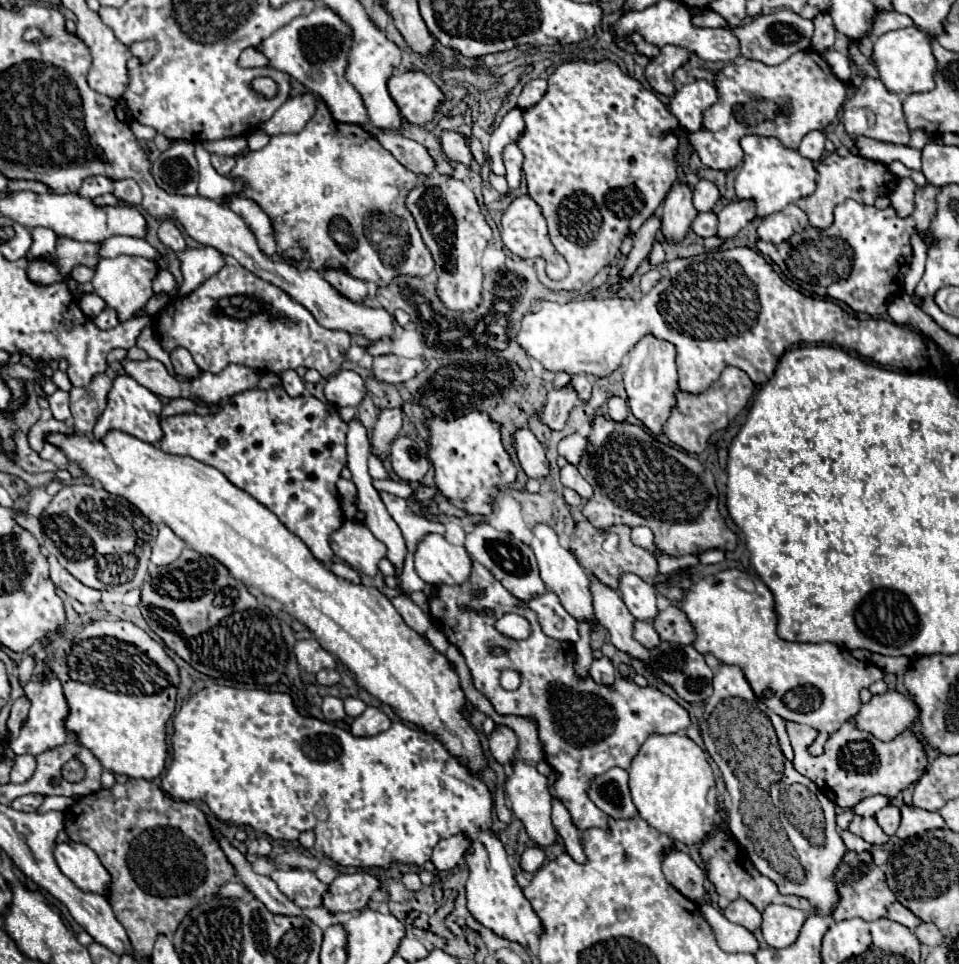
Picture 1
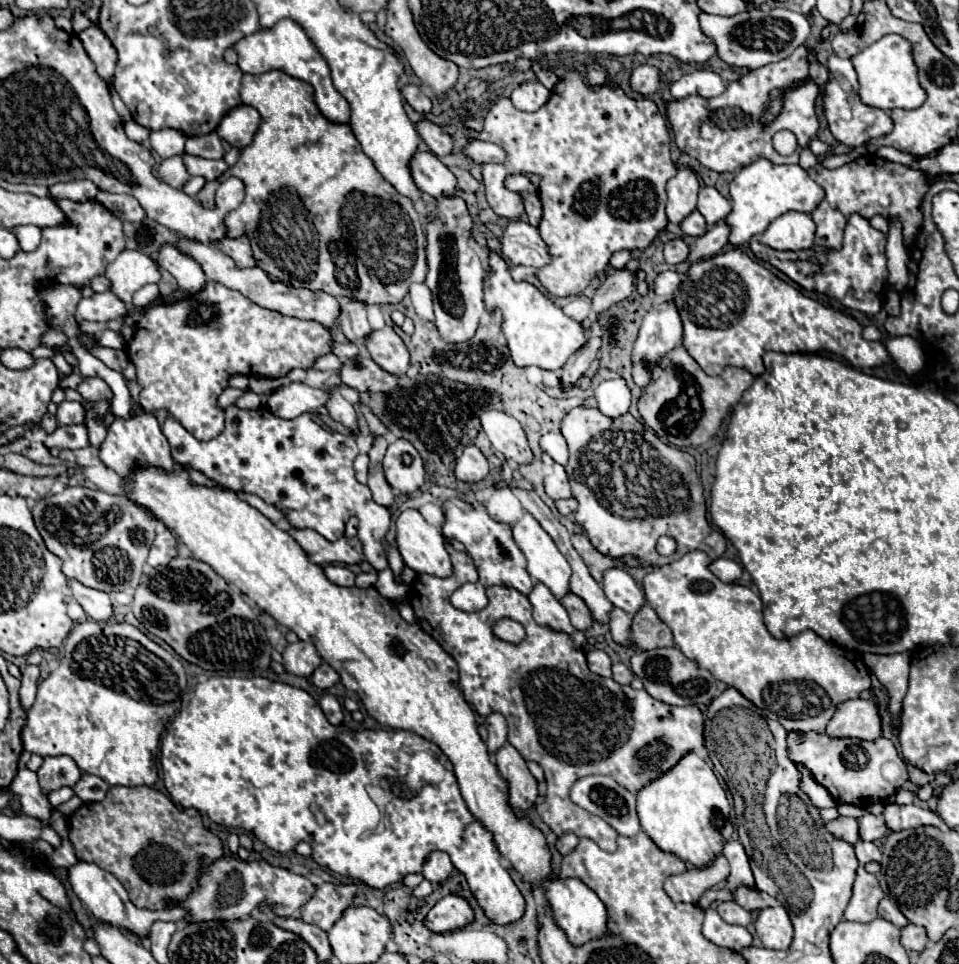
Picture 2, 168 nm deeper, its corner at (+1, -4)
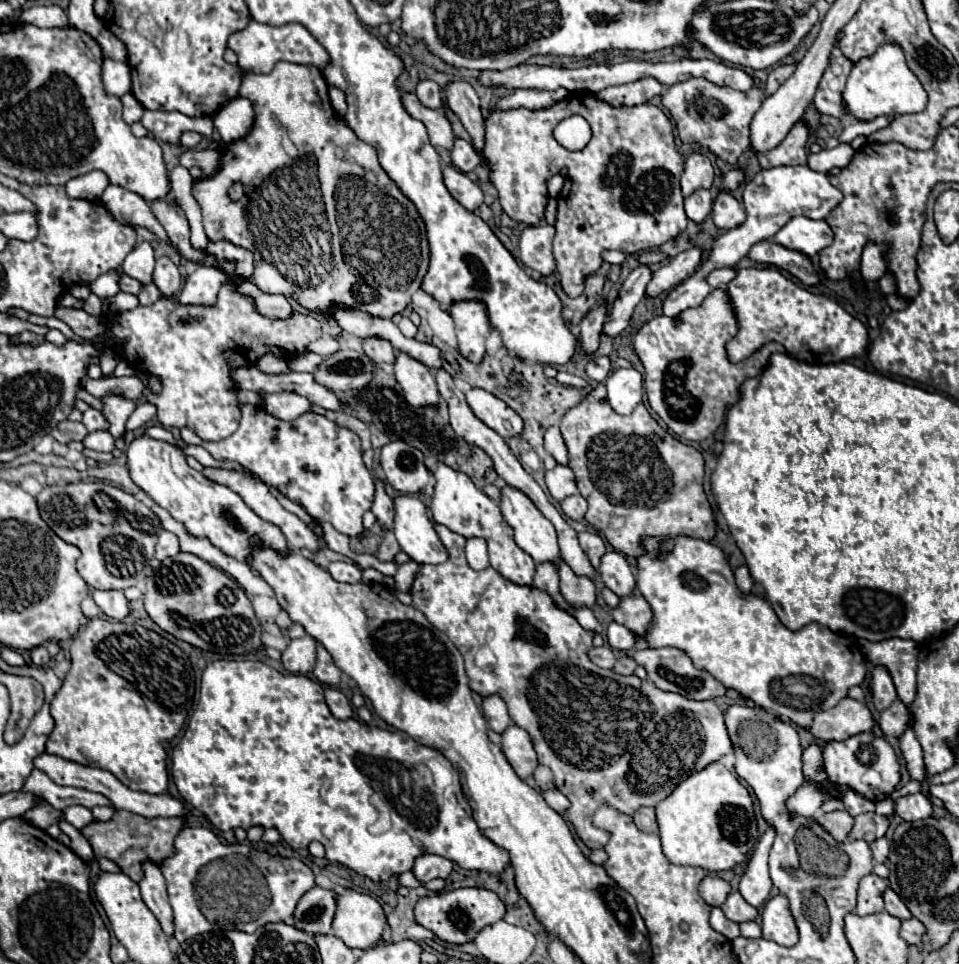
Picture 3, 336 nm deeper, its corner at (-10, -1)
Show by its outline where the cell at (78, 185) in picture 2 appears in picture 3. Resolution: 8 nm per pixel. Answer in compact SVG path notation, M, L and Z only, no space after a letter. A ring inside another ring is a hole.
M91 171L91 173L85 173L85 175L71 179L65 185L65 189L67 189L69 197L87 199L87 201L97 203L107 185L109 185L109 179L107 179L107 175L103 175L103 171Z

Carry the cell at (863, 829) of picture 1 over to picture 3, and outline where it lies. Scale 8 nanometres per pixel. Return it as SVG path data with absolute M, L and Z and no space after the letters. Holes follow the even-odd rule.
M833 811L833 813L823 813L817 817L817 821L833 835L837 843L843 843L847 835L851 833L851 827L855 819L847 811Z

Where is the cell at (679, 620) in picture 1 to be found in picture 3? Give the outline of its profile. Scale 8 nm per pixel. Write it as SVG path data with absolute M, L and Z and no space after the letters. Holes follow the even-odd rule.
M635 593L621 599L619 607L613 609L613 619L619 625L625 625L629 631L635 631L635 635L643 635L643 631L651 627L651 607L647 607L643 595Z

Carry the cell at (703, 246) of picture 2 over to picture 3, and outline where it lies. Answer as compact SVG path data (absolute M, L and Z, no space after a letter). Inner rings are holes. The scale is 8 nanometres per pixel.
M691 247L679 253L669 263L665 263L659 271L653 273L653 279L647 285L647 295L659 295L663 291L669 291L675 285L679 285L683 279L691 277L699 267L701 255L703 255L701 247Z

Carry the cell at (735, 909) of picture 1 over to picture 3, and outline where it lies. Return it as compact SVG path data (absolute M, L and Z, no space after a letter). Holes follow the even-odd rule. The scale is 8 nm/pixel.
M737 891L727 897L727 901L721 905L721 909L723 909L725 917L731 919L731 921L735 921L735 923L755 921L759 917L759 911L755 907L751 907Z

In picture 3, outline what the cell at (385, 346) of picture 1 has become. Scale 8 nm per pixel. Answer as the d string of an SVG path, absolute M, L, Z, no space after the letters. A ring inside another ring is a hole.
M325 335L325 337L317 339L315 343L311 343L309 351L317 353L321 357L331 357L335 351L339 351L339 341L333 339L333 337L329 337L329 335Z

